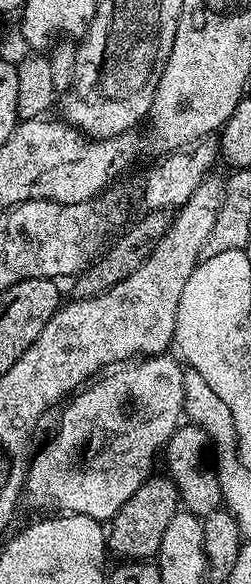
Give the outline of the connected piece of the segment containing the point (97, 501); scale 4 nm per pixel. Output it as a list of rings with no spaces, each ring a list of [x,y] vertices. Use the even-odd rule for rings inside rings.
[[[149,355],[115,363],[66,400],[67,408],[63,411],[59,432],[40,451],[38,448],[30,460],[25,484],[26,502],[28,499],[37,507],[56,507],[54,510],[59,513],[88,515],[100,521],[110,521],[116,515],[121,505],[137,493],[144,478],[152,474],[151,462],[155,454],[166,448],[169,437],[184,418],[185,367],[172,355]]]

